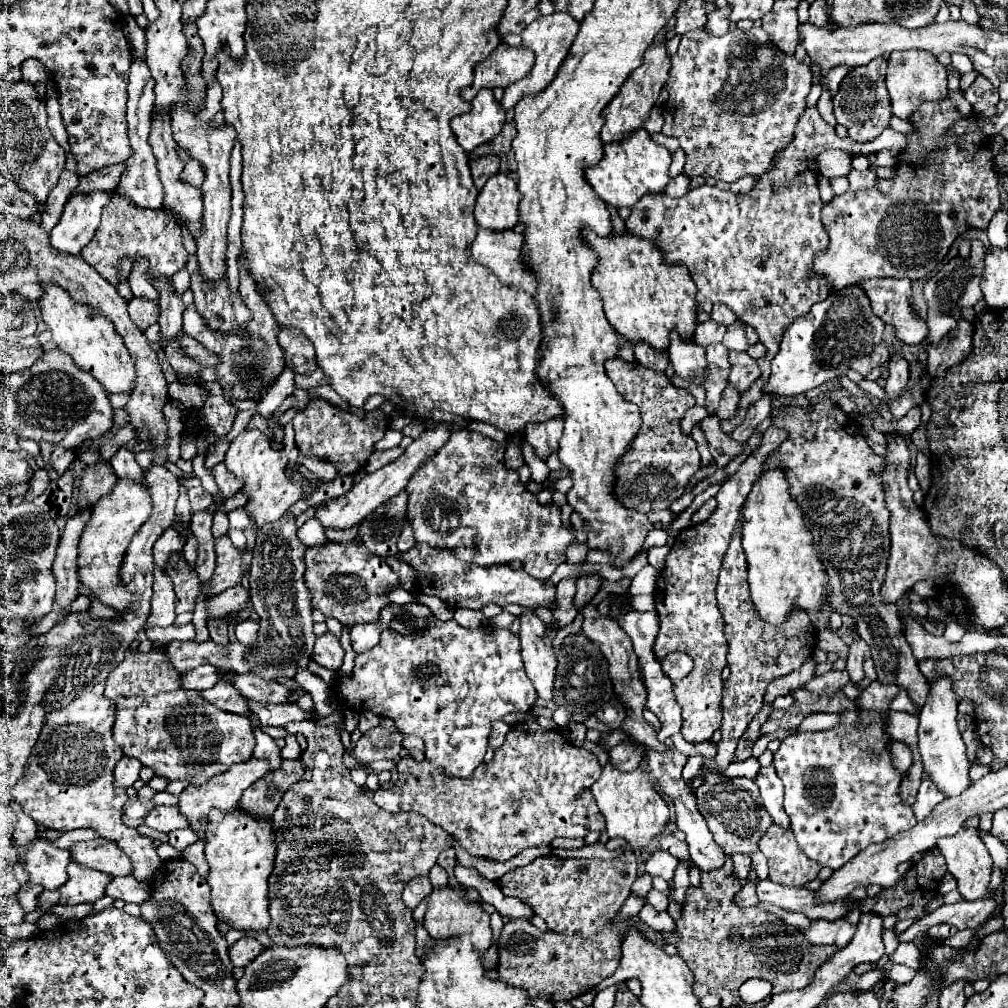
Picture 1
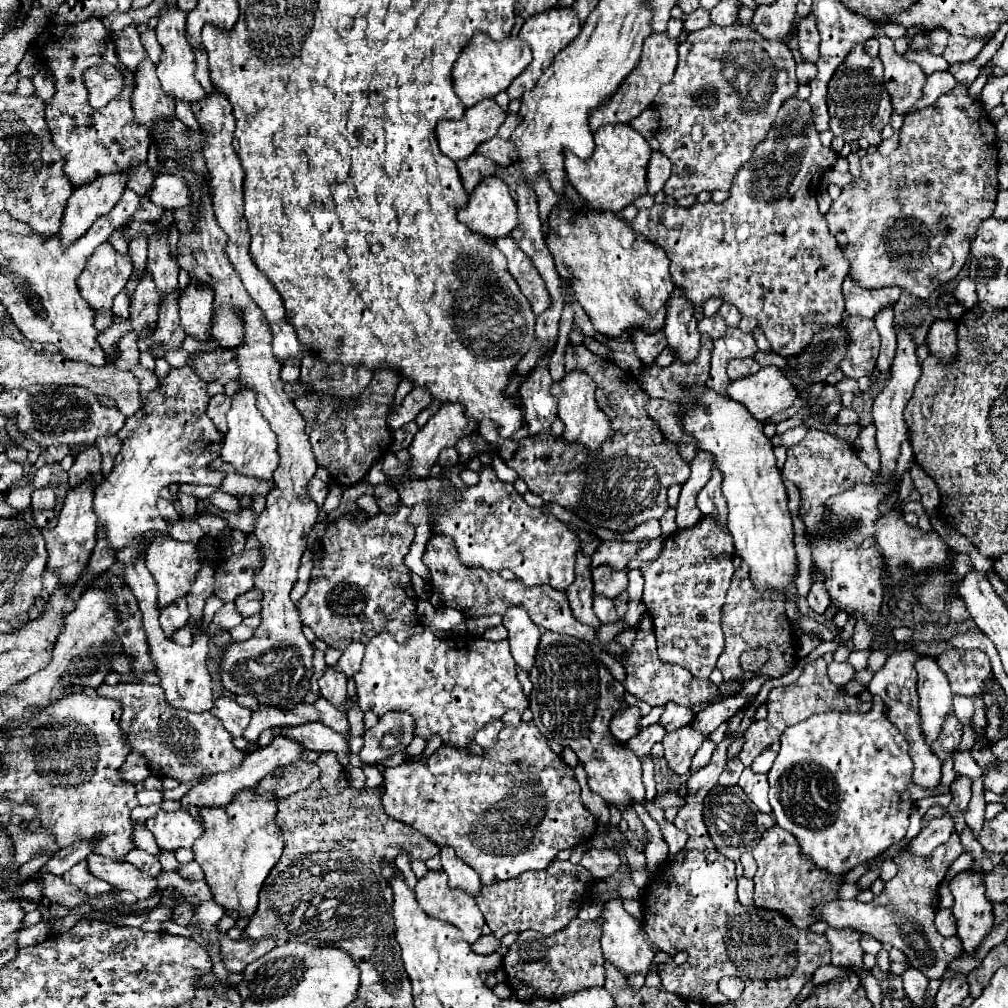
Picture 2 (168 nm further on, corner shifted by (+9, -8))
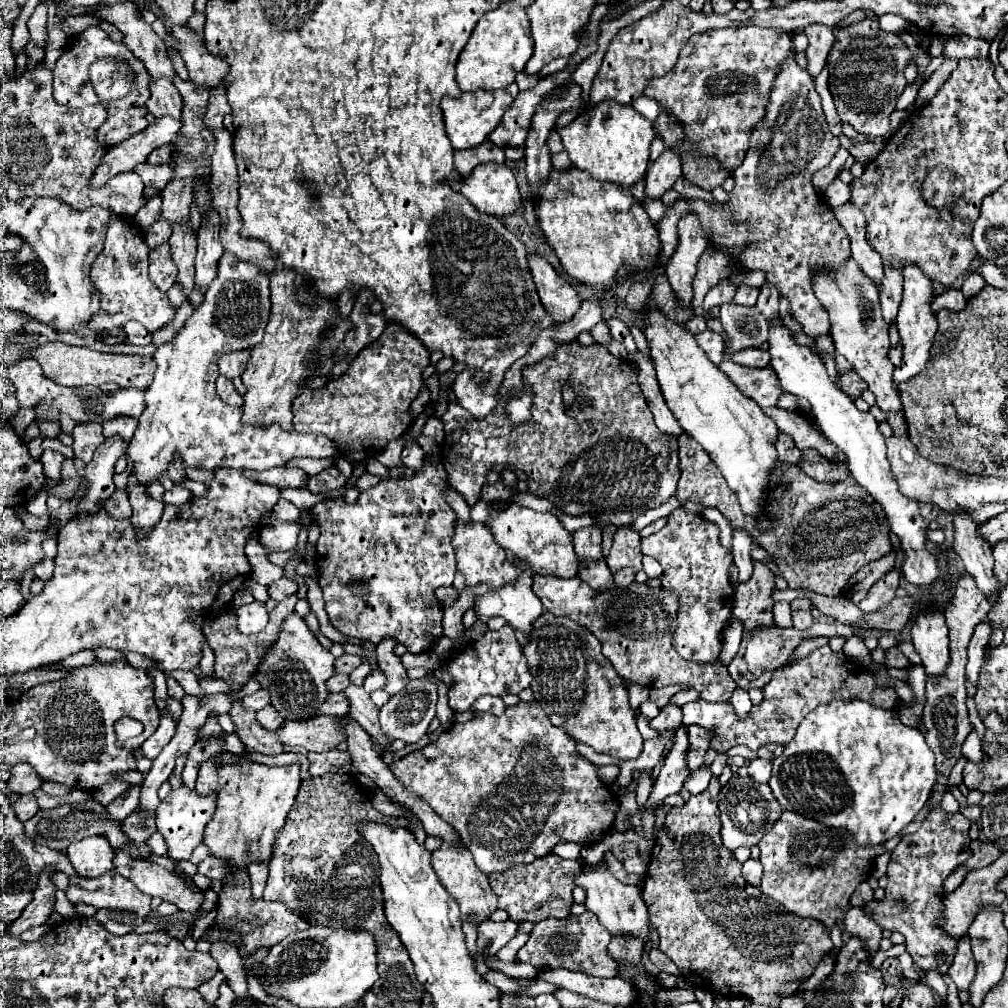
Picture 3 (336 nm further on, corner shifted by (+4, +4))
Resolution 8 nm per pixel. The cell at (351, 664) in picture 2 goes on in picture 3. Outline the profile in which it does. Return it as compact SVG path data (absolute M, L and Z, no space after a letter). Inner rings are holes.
M344 653L342 657L338 657L338 659L334 661L334 667L336 667L336 673L346 673L346 675L350 675L360 663L362 663L362 659L360 659L358 655L348 655L348 653Z

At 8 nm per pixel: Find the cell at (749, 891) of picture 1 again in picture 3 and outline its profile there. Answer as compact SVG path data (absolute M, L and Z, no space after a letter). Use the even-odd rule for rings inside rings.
M748 859L742 865L742 877L746 879L746 883L750 883L754 887L760 887L760 877L762 877L762 865L760 865L760 861Z

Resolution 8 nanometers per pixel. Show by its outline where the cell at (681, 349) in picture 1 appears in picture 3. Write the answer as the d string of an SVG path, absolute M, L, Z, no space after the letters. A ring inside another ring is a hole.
M686 213L686 217L678 221L678 235L678 249L666 263L666 277L680 303L688 307L692 301L692 279L696 275L698 257L708 247L708 241L702 237L702 225L694 213Z

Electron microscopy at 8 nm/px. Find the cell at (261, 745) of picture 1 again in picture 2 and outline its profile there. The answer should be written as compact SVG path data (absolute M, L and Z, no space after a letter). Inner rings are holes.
M221 695L221 697L215 699L211 713L217 715L223 721L225 729L233 737L241 737L243 731L249 725L249 719L251 719L251 709L241 707L233 697L225 697L225 695Z

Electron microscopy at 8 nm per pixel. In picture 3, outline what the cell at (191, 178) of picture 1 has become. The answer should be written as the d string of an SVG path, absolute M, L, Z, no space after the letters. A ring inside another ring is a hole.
M142 163L142 165L134 167L134 171L142 177L142 183L146 187L152 187L156 191L162 191L168 185L168 181L172 179L172 175L174 175L174 171L172 171L170 165L158 165L156 167L156 165Z

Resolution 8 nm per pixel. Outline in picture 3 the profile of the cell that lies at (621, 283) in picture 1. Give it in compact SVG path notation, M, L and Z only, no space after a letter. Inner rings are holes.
M552 169L546 183L540 185L538 199L536 199L536 217L538 225L542 221L542 231L548 239L548 243L554 247L564 271L582 281L588 283L592 289L610 289L616 285L616 273L622 263L628 263L632 273L636 271L648 271L656 265L656 257L660 253L660 239L658 229L650 221L644 205L632 197L628 187L622 185L610 185L608 181L594 181L590 173L582 173L580 169Z

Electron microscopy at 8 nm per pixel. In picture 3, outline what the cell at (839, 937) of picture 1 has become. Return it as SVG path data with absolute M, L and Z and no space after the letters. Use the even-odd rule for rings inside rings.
M852 907L848 909L846 913L846 919L844 919L844 929L850 933L850 935L858 935L866 947L868 947L868 953L876 953L880 949L880 939L882 939L882 927L876 925L872 913L860 909L860 907Z

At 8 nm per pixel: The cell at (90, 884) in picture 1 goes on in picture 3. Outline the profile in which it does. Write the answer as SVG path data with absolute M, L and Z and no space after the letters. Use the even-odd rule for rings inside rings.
M86 837L68 847L68 859L80 877L100 877L114 869L114 849L106 837Z

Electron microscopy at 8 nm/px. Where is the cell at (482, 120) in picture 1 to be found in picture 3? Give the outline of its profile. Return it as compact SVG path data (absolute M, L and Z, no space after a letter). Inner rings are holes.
M478 91L478 93L462 93L460 97L444 97L440 101L440 109L444 115L446 133L452 141L452 147L454 149L470 149L470 147L476 147L482 141L486 141L488 135L500 123L504 111L512 105L512 101L514 99L508 91L494 91L494 93Z

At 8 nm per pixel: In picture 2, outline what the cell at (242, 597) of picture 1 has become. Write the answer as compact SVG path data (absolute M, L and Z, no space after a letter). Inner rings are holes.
M251 589L251 591L243 593L241 597L237 597L237 601L233 601L233 603L235 603L237 611L241 613L241 617L249 617L249 615L255 615L261 611L259 601L261 601L261 593L257 589Z

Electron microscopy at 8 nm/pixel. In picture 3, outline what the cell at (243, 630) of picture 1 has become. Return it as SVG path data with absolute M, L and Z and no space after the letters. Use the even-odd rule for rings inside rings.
M252 601L248 605L238 607L236 609L236 617L238 617L236 629L242 635L260 633L268 625L268 611L266 611L264 603L258 603L258 601Z

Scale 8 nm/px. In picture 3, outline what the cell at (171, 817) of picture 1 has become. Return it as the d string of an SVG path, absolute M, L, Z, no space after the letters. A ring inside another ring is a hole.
M182 785L180 789L172 789L170 795L158 805L156 809L156 827L162 833L166 845L168 845L168 855L174 861L190 859L192 851L202 843L202 833L206 823L212 819L216 809L216 793L210 793L206 797L198 795L194 789L188 789Z

